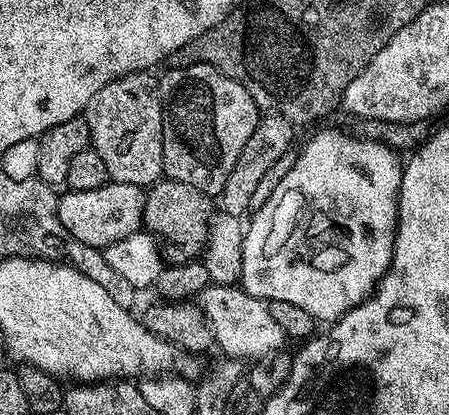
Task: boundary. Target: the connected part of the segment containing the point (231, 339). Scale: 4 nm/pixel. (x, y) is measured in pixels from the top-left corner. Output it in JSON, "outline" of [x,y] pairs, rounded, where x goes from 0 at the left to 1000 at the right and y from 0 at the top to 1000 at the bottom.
{"outline":[[[474,684],[452,694],[441,711],[441,740],[468,795],[479,836],[492,839],[508,863],[577,863],[599,858],[610,843],[635,836],[637,812],[628,786],[601,766],[601,747],[590,725],[566,718],[541,692],[526,684]]]}

